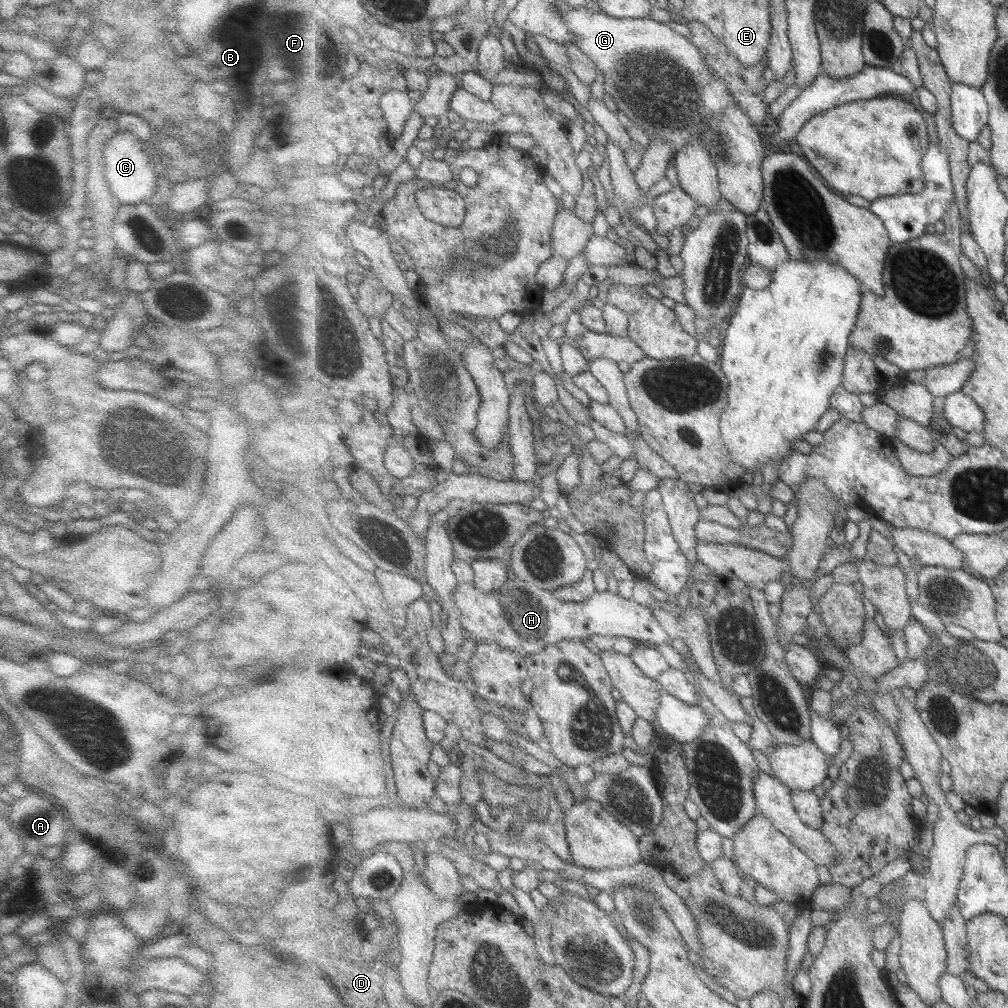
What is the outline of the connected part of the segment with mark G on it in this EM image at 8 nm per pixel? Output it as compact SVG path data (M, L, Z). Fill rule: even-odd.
M585 6L576 10L569 7L565 19L573 33L573 42L607 78L605 90L626 122L641 128L649 138L667 139L677 150L703 138L718 168L722 197L737 211L748 216L757 214L764 201L762 162L769 153L763 137L765 129L755 124L745 109L738 107L726 81L715 77L707 67L707 60L698 45L665 23L649 18L617 19Z

